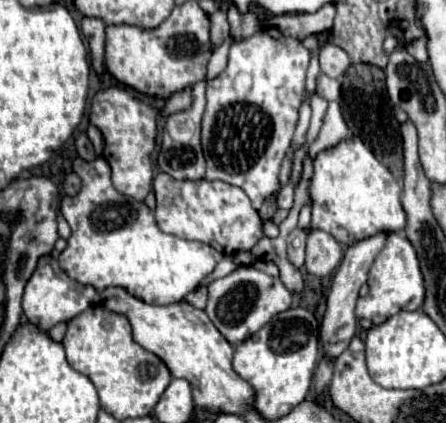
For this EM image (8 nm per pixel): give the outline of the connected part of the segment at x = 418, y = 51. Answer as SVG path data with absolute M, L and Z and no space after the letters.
M419 38L415 42L409 42L409 54L417 60L417 62L427 62L429 54L427 54L427 40Z

